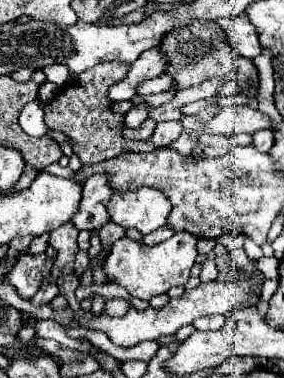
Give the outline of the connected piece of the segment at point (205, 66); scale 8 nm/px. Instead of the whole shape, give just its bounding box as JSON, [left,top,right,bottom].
[157,20,259,98]

